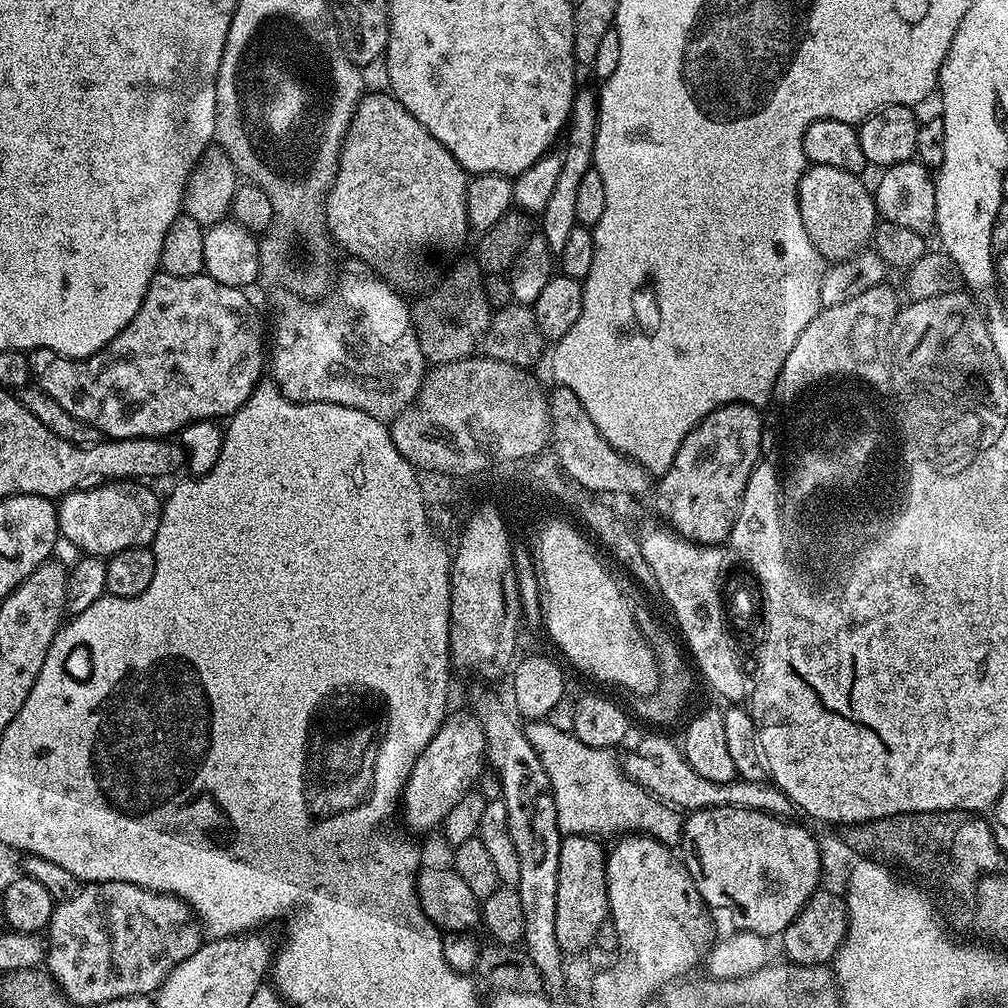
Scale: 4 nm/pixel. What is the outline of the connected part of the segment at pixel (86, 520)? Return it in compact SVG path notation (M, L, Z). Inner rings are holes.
M100 482L83 490L69 492L58 504L60 536L68 539L74 547L81 548L79 550L81 553L101 558L110 557L127 548L143 548L151 545L158 534L162 500L148 488L151 487L144 482Z

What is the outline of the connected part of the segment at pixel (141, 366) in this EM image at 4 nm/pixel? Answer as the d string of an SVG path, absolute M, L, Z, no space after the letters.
M163 270L157 271L155 278L150 282L146 290L146 298L142 298L142 306L138 314L126 326L126 330L121 332L110 341L98 354L87 356L81 360L71 360L65 356L59 356L54 350L36 348L33 352L27 353L32 371L32 380L35 387L41 388L58 406L74 414L74 418L82 418L90 426L94 426L100 431L101 437L113 440L136 440L140 436L149 438L168 438L174 434L180 434L188 424L198 423L200 420L219 421L219 416L223 418L231 417L250 398L250 394L256 389L266 372L266 328L260 325L260 316L256 313L254 305L248 301L249 293L242 288L234 286L222 286L222 282L214 282L214 278L206 275L191 276L190 278L178 278L174 274Z

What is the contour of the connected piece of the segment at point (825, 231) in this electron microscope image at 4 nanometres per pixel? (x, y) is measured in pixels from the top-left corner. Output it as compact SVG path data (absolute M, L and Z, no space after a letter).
M811 165L805 171L798 186L798 206L802 210L802 226L806 226L806 234L810 234L810 242L824 256L825 261L835 262L855 255L869 247L872 231L878 223L878 213L873 193L860 181L861 177L854 172L834 170L834 166Z

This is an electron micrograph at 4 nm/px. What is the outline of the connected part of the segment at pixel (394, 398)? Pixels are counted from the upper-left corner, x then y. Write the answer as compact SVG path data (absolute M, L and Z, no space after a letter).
M349 259L346 262L331 291L320 299L296 296L279 287L271 291L272 318L268 321L270 374L280 393L291 401L341 404L388 422L417 396L428 364L418 346L417 332L412 327L411 307L405 302L407 299L361 260Z

